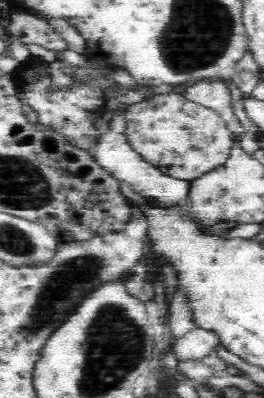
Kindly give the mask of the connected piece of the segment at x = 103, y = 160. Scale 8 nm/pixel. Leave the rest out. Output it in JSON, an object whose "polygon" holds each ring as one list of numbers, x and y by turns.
{"polygon":[[108,131,101,136,97,144,95,158,103,167,111,172,117,180,126,181,133,192,155,198,155,202,174,204,174,202,187,202,188,181,180,180,164,174,159,168,146,162,128,142,124,132]]}

